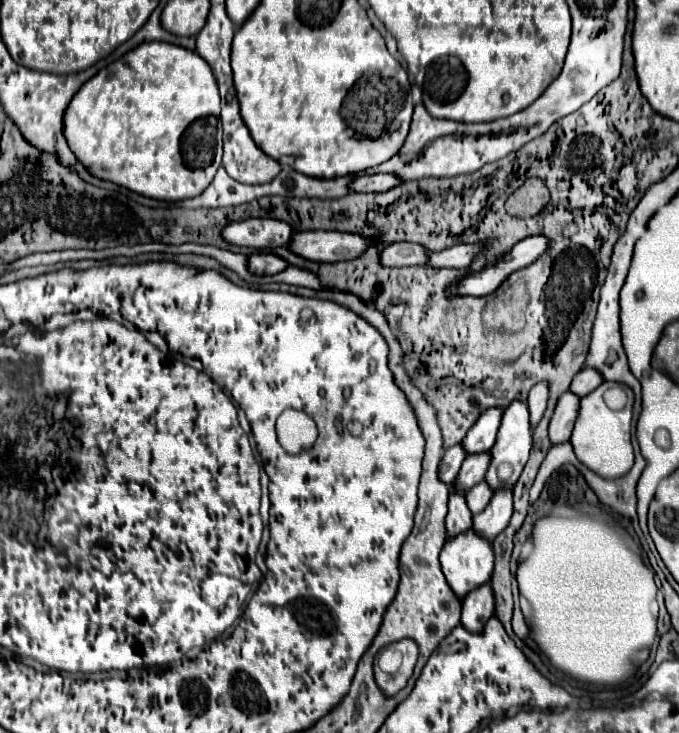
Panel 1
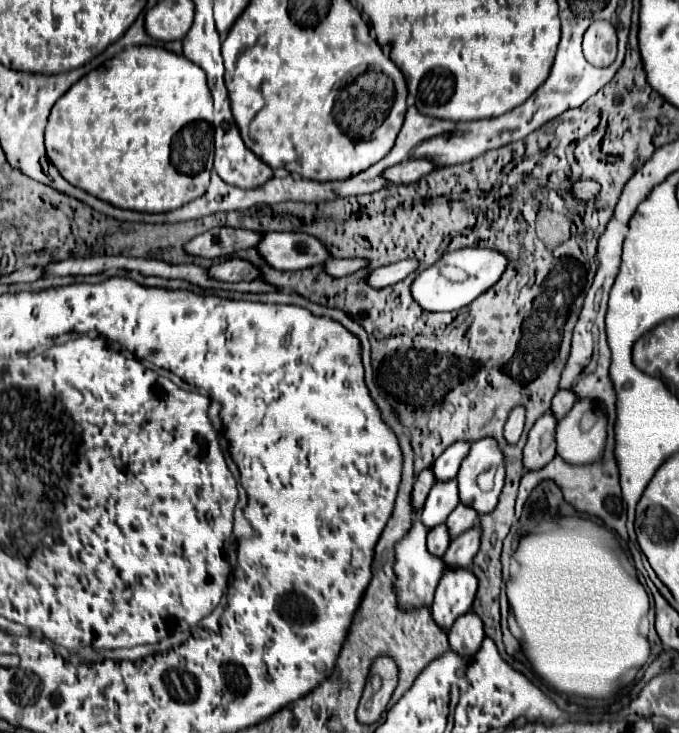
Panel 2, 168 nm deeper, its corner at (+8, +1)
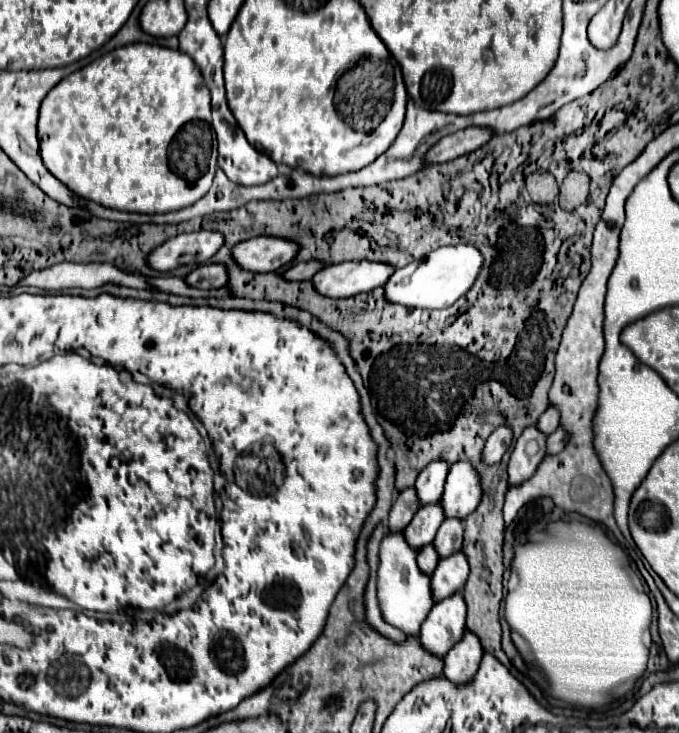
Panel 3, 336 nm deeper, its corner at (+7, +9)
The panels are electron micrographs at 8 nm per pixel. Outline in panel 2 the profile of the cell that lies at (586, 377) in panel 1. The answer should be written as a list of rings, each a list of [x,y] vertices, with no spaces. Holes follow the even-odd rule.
[[[557,391],[557,395],[553,397],[553,405],[551,405],[551,411],[553,411],[553,417],[559,421],[563,419],[571,407],[575,405],[577,397],[571,393],[571,391]]]

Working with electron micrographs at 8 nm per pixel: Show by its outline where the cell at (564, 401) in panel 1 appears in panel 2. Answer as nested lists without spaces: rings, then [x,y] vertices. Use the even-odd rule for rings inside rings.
[[[549,411],[529,431],[527,443],[523,447],[525,471],[537,471],[555,457],[555,425],[557,421]]]

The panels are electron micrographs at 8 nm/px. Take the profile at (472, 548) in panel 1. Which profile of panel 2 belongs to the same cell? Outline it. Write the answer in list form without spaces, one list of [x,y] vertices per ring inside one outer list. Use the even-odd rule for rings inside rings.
[[[469,569],[445,571],[441,587],[437,587],[437,595],[431,607],[435,625],[443,631],[449,631],[455,619],[471,611],[475,591],[477,579]]]

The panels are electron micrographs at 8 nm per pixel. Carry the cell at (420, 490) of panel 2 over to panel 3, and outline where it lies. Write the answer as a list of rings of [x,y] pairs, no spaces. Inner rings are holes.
[[[408,487],[398,495],[398,499],[392,505],[390,519],[388,519],[390,529],[402,531],[410,523],[410,519],[416,515],[416,511],[418,511],[418,495],[414,495],[414,487]]]

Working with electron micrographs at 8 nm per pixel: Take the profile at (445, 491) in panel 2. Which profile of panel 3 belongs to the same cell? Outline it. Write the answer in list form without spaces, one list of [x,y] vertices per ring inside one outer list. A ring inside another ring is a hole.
[[[440,501],[430,503],[430,507],[420,507],[418,513],[414,515],[414,519],[410,521],[410,525],[404,529],[406,541],[414,549],[420,549],[426,543],[432,543],[442,521],[444,521],[444,511],[442,511]]]

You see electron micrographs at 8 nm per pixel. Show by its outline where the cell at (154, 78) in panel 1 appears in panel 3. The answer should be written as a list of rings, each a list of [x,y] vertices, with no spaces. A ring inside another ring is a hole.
[[[130,43],[124,47],[118,47],[112,53],[106,53],[104,57],[92,61],[90,65],[74,71],[66,79],[62,79],[42,101],[40,105],[40,119],[38,119],[38,139],[40,139],[40,153],[42,161],[48,167],[48,171],[60,179],[66,187],[70,187],[72,193],[78,197],[96,201],[100,205],[120,209],[120,211],[132,211],[132,213],[168,213],[182,207],[188,207],[196,203],[200,197],[204,197],[212,185],[214,171],[216,171],[216,139],[212,129],[212,109],[210,109],[210,91],[204,85],[202,73],[198,71],[196,63],[182,55],[182,51],[174,51],[168,47],[148,45],[148,43]]]

